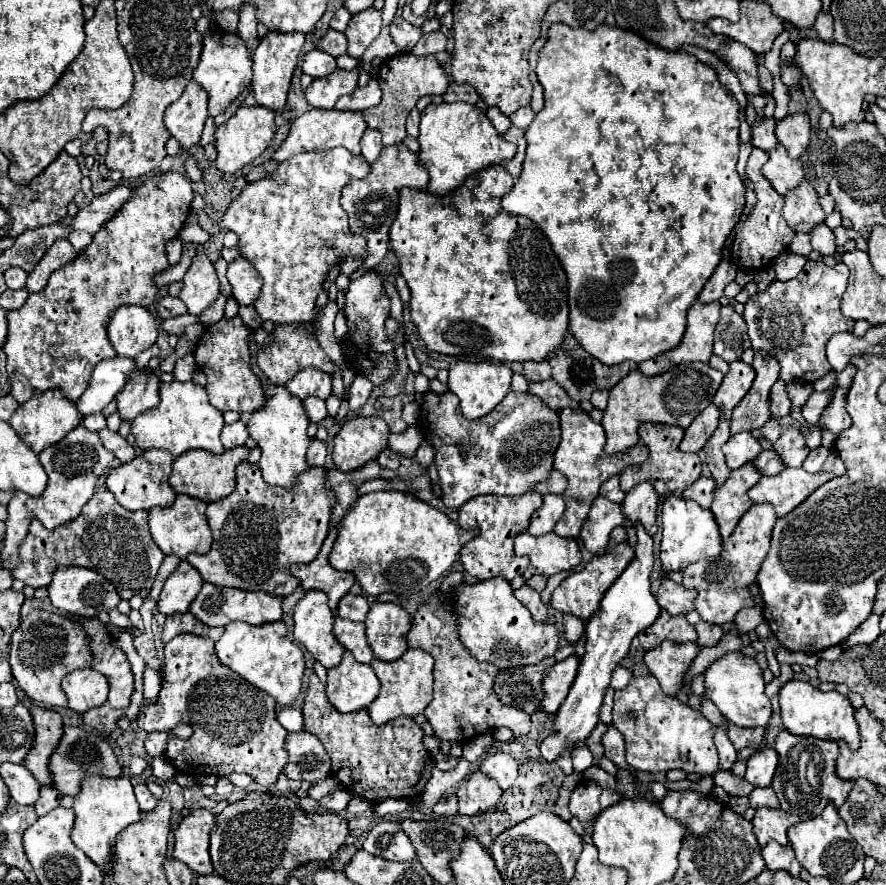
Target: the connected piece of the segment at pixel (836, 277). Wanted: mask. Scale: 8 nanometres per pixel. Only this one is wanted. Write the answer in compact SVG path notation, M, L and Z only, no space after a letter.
M807 259L803 271L789 281L773 281L765 291L755 293L745 303L745 323L755 351L765 351L779 361L781 371L779 379L789 381L807 381L829 373L831 365L825 357L825 347L831 335L841 331L853 331L855 321L843 317L839 311L841 297L847 287L849 269L845 263L827 267L823 261Z

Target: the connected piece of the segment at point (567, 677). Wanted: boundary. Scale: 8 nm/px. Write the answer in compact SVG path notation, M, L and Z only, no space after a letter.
M571 655L559 663L555 663L553 667L549 667L543 675L543 691L545 691L545 699L541 703L545 713L557 713L557 709L561 707L561 703L565 701L571 683L575 681L577 669L579 669L579 657Z

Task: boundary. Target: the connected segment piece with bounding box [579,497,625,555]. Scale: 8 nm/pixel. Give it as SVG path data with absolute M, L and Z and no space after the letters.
M597 497L591 505L589 517L583 523L579 537L583 539L585 547L591 553L601 555L607 547L609 533L623 523L625 523L625 515L621 513L621 505L605 499L605 497Z

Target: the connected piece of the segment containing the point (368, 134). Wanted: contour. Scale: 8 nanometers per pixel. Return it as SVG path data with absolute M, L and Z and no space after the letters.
M367 129L367 131L363 133L363 137L361 137L361 155L363 155L369 163L373 163L373 161L377 161L381 149L383 149L381 133L379 133L377 129Z

